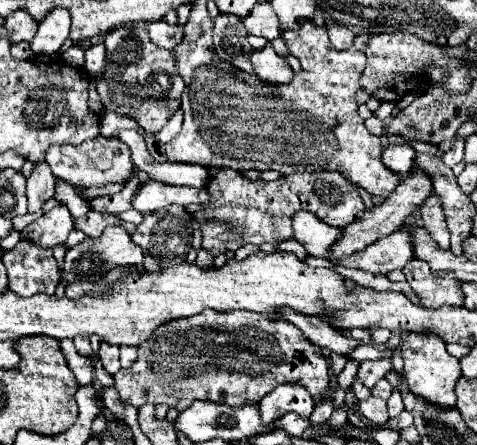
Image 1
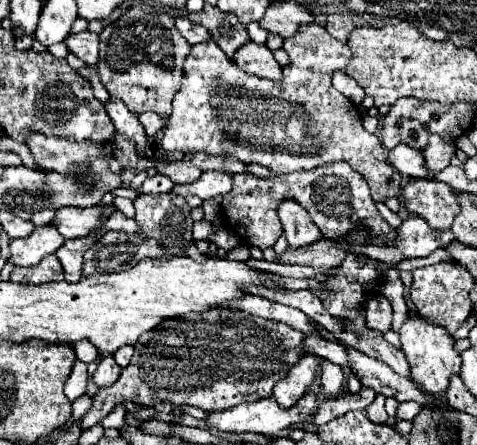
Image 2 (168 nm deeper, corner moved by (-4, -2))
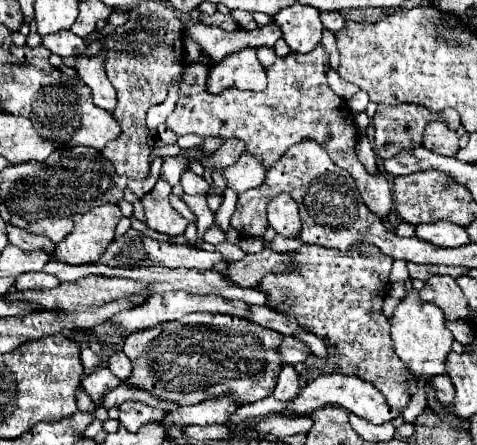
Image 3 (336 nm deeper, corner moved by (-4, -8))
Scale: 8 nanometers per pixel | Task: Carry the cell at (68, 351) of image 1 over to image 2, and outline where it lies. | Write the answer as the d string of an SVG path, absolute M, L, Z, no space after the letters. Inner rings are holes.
M76 360L72 374L68 376L66 384L64 384L64 394L68 396L68 400L76 400L80 396L86 394L86 384L88 384L88 372L86 372L86 364Z

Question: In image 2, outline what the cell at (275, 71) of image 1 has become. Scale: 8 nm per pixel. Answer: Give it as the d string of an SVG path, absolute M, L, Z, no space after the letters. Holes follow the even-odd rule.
M256 42L244 44L242 48L236 50L236 54L232 56L232 62L246 74L252 74L258 78L266 78L274 82L282 78L280 64L274 60L272 50L264 44L256 44Z

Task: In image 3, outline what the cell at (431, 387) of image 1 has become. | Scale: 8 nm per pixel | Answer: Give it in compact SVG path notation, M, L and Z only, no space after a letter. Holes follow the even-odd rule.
M412 290L410 294L404 296L404 300L394 310L390 324L392 324L390 336L394 340L394 350L398 358L404 362L404 366L412 372L412 376L430 380L432 376L446 372L446 360L448 360L448 354L452 352L454 336L446 328L444 312L438 306L430 302L422 302L418 298L418 292Z

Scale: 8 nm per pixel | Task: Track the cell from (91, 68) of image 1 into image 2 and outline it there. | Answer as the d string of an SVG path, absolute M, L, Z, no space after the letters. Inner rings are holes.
M86 30L80 34L68 34L64 44L72 54L76 54L80 60L86 64L96 64L98 62L98 34Z

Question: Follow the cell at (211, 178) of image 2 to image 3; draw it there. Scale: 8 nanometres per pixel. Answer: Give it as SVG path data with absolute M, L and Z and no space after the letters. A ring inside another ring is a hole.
M244 152L234 166L224 170L222 176L226 180L226 186L240 194L240 192L246 192L246 190L262 184L264 174L266 174L266 168L262 168L262 164L256 158L252 158L250 154Z

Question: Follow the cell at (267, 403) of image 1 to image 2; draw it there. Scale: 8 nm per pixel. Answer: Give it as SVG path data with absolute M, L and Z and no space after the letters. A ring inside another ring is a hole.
M310 354L302 356L290 368L288 376L274 386L274 398L280 402L282 408L290 408L304 392L308 392L320 362L322 362L322 358L314 358Z

